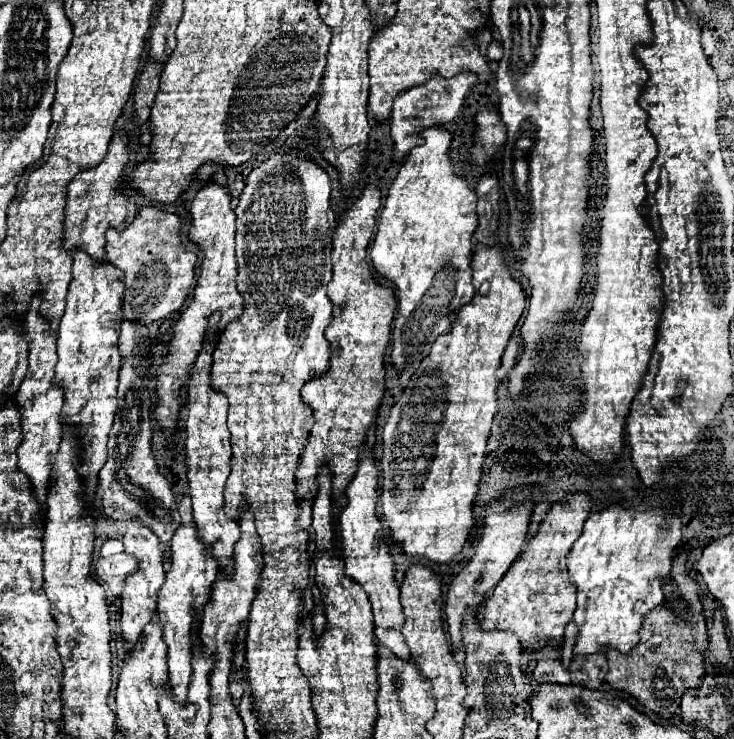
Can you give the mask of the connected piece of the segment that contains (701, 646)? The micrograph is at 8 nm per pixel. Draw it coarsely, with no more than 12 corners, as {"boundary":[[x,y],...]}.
{"boundary":[[692,577],[688,623],[646,617],[630,655],[608,649],[608,685],[662,719],[706,675],[708,635]]}

